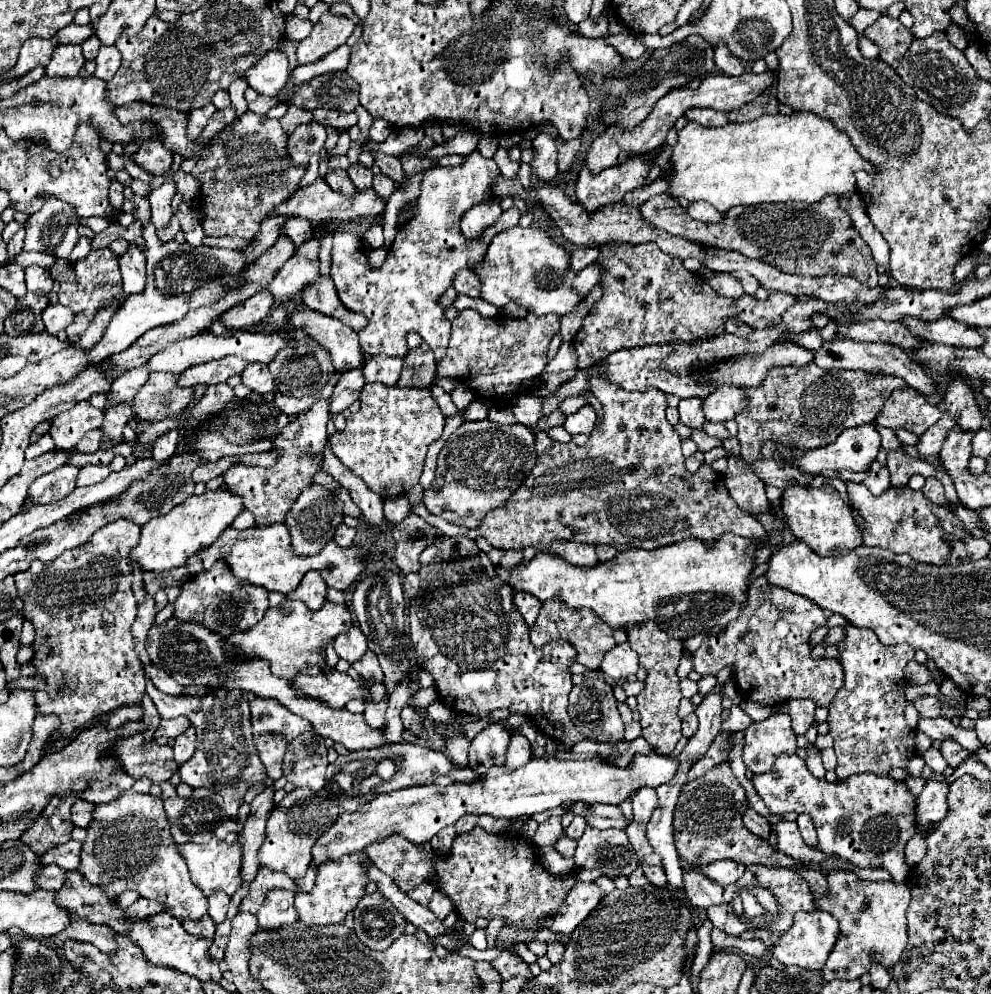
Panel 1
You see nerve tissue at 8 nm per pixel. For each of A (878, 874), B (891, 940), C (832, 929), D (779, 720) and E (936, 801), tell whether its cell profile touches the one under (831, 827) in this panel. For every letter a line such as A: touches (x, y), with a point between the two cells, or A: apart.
A: touches (875, 867)
B: touches (899, 882)
C: apart
D: touches (774, 763)
E: touches (915, 813)

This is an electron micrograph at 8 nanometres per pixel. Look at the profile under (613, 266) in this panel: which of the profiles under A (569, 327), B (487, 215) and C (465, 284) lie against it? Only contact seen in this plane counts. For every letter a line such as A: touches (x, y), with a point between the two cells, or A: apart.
A: touches (588, 311)
B: apart
C: apart

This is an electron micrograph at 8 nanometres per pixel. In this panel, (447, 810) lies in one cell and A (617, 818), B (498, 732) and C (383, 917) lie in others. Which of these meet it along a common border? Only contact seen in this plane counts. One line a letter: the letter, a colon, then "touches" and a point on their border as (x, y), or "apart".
A: touches (605, 803)
B: touches (493, 766)
C: apart

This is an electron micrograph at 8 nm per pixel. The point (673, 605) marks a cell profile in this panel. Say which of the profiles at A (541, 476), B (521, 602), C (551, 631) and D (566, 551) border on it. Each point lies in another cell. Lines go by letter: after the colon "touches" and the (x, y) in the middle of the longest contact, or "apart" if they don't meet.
A: touches (691, 536)
B: touches (529, 593)
C: touches (581, 608)
D: touches (575, 564)

